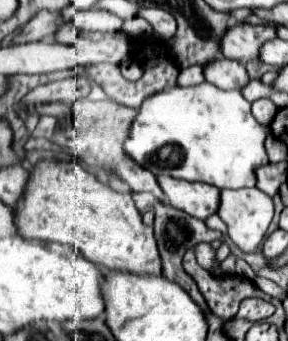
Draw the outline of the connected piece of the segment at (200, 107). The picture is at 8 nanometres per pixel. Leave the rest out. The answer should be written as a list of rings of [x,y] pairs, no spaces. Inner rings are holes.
[[[203,82],[189,88],[173,86],[169,90],[145,98],[137,116],[131,122],[123,150],[133,162],[147,168],[155,176],[165,174],[187,182],[207,182],[217,188],[237,190],[255,186],[257,182],[255,170],[269,162],[263,146],[265,138],[267,138],[267,128],[253,118],[251,104],[241,96],[239,90],[221,90],[209,82]]]

